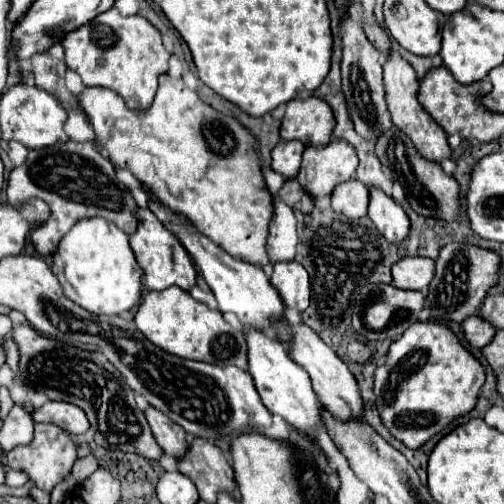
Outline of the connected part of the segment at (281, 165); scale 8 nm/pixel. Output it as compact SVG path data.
M297 139L293 141L279 141L277 147L273 149L271 157L273 157L273 171L281 173L285 179L293 179L297 177L297 171L301 167L301 155L303 155L305 145Z

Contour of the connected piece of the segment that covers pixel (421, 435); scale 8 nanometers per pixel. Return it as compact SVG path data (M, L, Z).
M413 323L391 343L387 361L375 369L375 405L389 433L409 449L421 449L457 417L467 415L485 383L483 365L439 323Z

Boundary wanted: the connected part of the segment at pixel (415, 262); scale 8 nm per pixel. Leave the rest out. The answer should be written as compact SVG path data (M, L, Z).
M403 257L391 267L393 285L397 289L411 289L411 291L425 291L431 283L435 271L435 261L425 257Z

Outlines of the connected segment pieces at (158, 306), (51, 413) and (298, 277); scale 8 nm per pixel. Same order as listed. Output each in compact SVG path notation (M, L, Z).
M181 287L147 291L143 295L143 303L135 313L135 325L151 343L177 357L247 369L247 347L243 333L233 329L223 319L221 311L209 309L205 303L195 301Z
M47 401L33 413L35 423L53 423L71 435L83 435L89 429L87 415L81 407L67 401Z
M281 261L273 265L271 285L277 289L283 305L285 305L285 317L293 324L301 321L300 313L309 307L309 275L305 267L297 261Z

